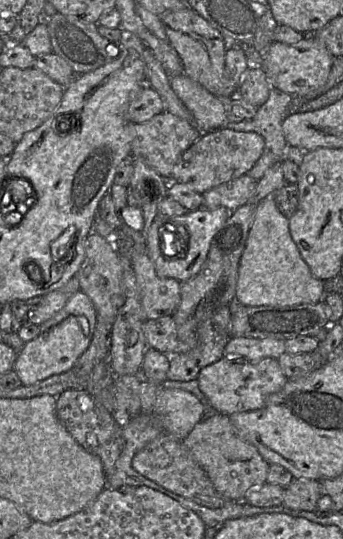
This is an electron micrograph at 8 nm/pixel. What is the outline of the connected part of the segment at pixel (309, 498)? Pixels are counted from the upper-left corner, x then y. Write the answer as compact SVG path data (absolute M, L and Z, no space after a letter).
M305 478L293 479L285 488L282 506L296 511L317 511L321 495L320 482Z

